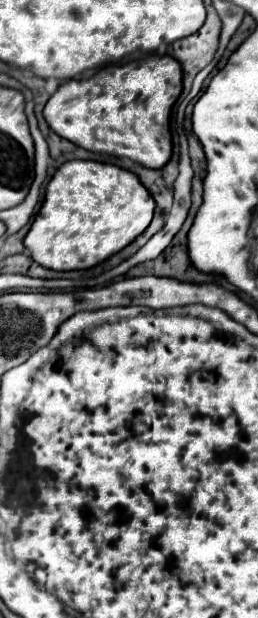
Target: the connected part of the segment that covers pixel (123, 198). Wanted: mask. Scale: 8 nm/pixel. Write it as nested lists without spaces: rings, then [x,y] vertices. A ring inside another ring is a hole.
[[[66,161],[50,179],[42,209],[24,243],[32,259],[54,271],[90,269],[130,245],[152,221],[156,203],[138,177],[98,161]]]

